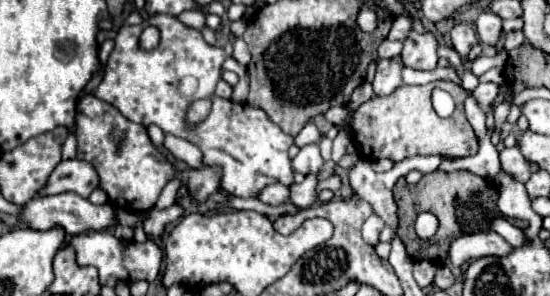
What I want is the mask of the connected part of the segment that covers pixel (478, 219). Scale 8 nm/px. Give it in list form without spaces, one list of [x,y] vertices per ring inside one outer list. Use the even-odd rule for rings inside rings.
[[[460,170],[460,172],[430,172],[430,174],[424,174],[422,180],[414,186],[410,186],[404,178],[400,178],[396,184],[394,184],[394,202],[398,206],[398,236],[400,240],[404,242],[406,246],[406,252],[412,260],[422,260],[422,258],[440,258],[442,254],[446,254],[446,248],[450,246],[450,242],[462,234],[472,234],[472,232],[488,232],[490,230],[490,222],[494,218],[502,218],[498,206],[496,206],[496,200],[498,200],[498,192],[496,188],[486,182],[484,178],[472,174],[472,172],[466,172],[466,170]],[[420,212],[432,212],[440,226],[438,226],[438,232],[430,238],[430,240],[422,240],[416,236],[414,232],[414,220]]]

